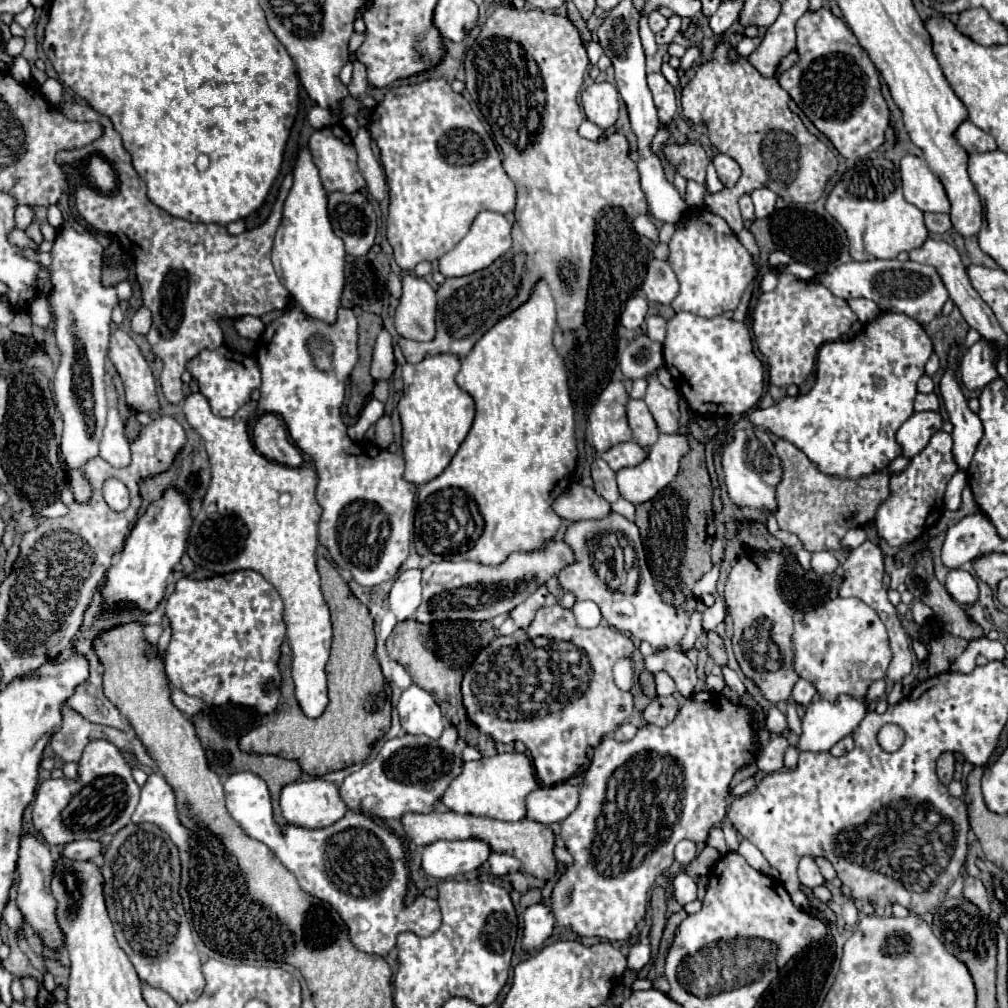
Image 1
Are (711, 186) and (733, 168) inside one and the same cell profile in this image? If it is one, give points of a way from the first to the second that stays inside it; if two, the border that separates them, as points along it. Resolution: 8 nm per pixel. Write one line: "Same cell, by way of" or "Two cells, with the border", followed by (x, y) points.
Two cells, with the border (712, 161), (712, 164), (714, 164), (714, 168), (716, 168), (716, 174), (718, 174), (720, 182), (722, 182), (722, 184), (724, 184), (725, 187)

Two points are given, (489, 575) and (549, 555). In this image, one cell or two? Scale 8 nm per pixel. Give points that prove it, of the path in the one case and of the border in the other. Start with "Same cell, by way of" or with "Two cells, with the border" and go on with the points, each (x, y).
Same cell, by way of (523, 567)

